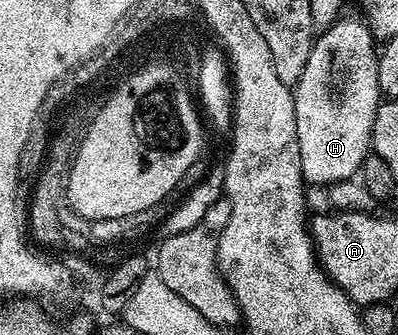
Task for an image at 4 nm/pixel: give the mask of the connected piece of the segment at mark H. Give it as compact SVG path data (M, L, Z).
M340 17L316 37L305 72L301 72L301 80L293 88L301 172L304 183L312 186L328 187L332 182L344 182L347 178L356 177L362 171L363 161L372 153L371 133L381 105L377 80L379 56L377 39L370 25L362 17L359 18Z

